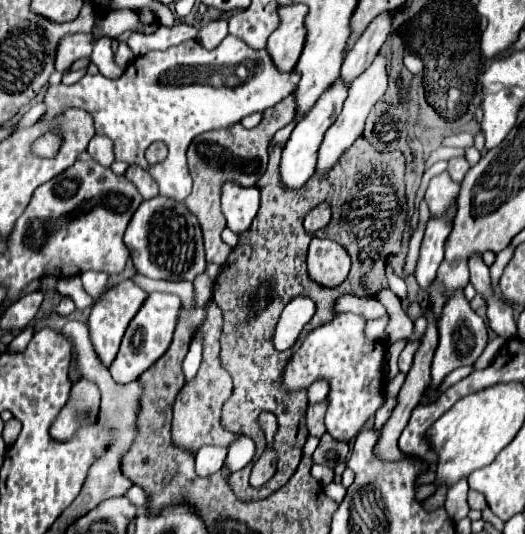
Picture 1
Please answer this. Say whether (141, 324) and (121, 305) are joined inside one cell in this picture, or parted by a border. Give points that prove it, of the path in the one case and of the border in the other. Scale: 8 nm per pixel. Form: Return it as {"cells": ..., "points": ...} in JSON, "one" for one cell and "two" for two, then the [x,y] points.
{"cells":"two","points":[[109,368],[117,357],[121,340],[125,335],[126,329],[128,329],[129,322],[144,305],[148,293]]}

